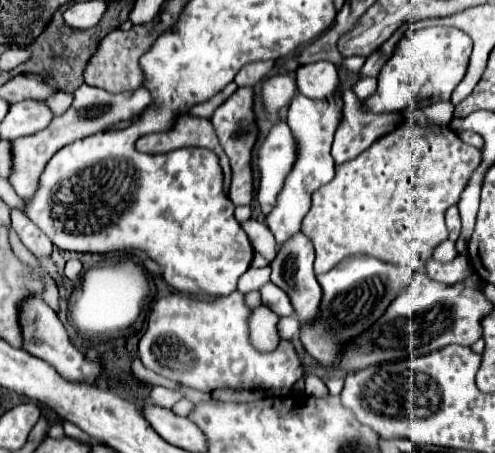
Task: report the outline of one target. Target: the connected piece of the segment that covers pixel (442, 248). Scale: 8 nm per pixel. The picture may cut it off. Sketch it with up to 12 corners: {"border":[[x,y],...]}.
{"border":[[443,241],[433,251],[433,259],[451,261],[455,259],[455,243]]}

